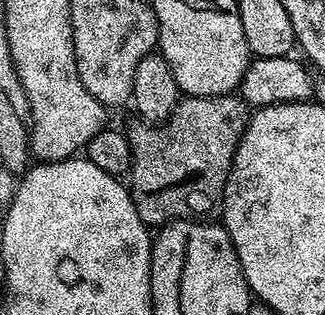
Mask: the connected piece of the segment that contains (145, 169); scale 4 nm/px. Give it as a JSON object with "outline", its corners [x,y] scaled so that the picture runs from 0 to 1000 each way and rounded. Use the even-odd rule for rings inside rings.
{"outline":[[[726,295],[677,311],[560,308],[505,394],[425,394],[391,413],[409,521],[397,530],[391,587],[409,622],[415,673],[462,724],[492,724],[560,698],[643,698],[683,676],[692,587],[711,546],[723,470],[772,371],[769,340]]]}

